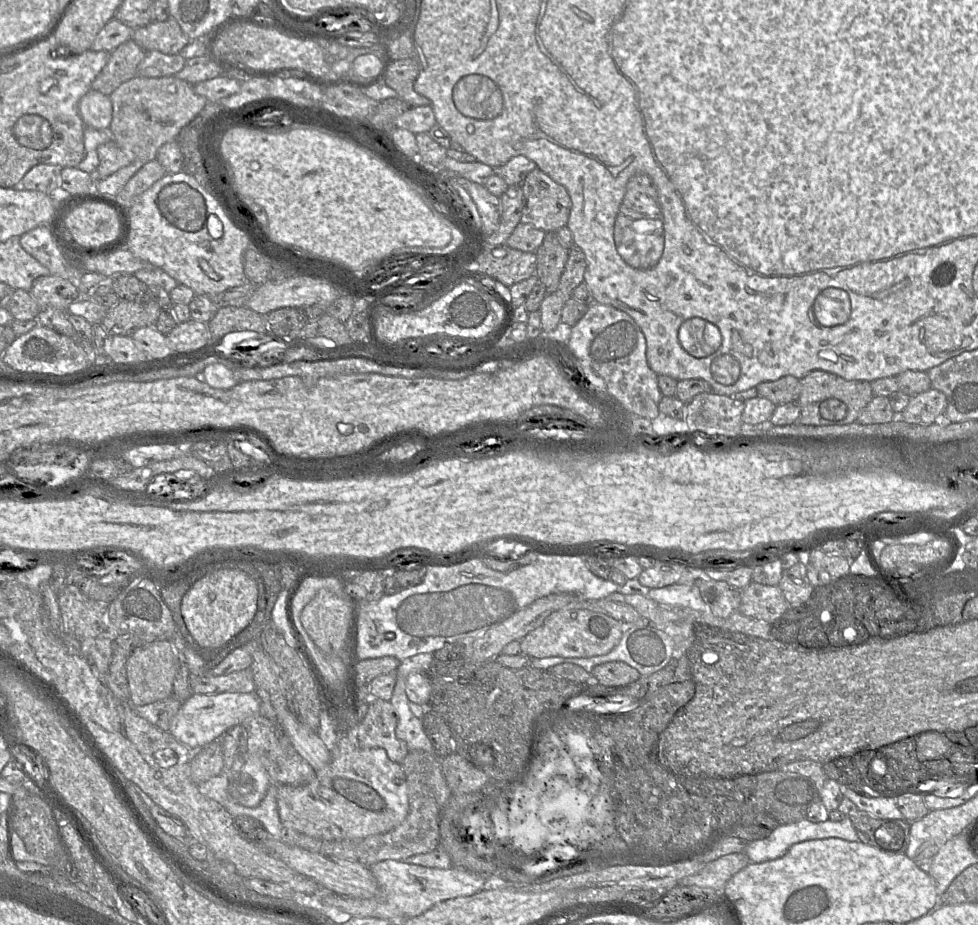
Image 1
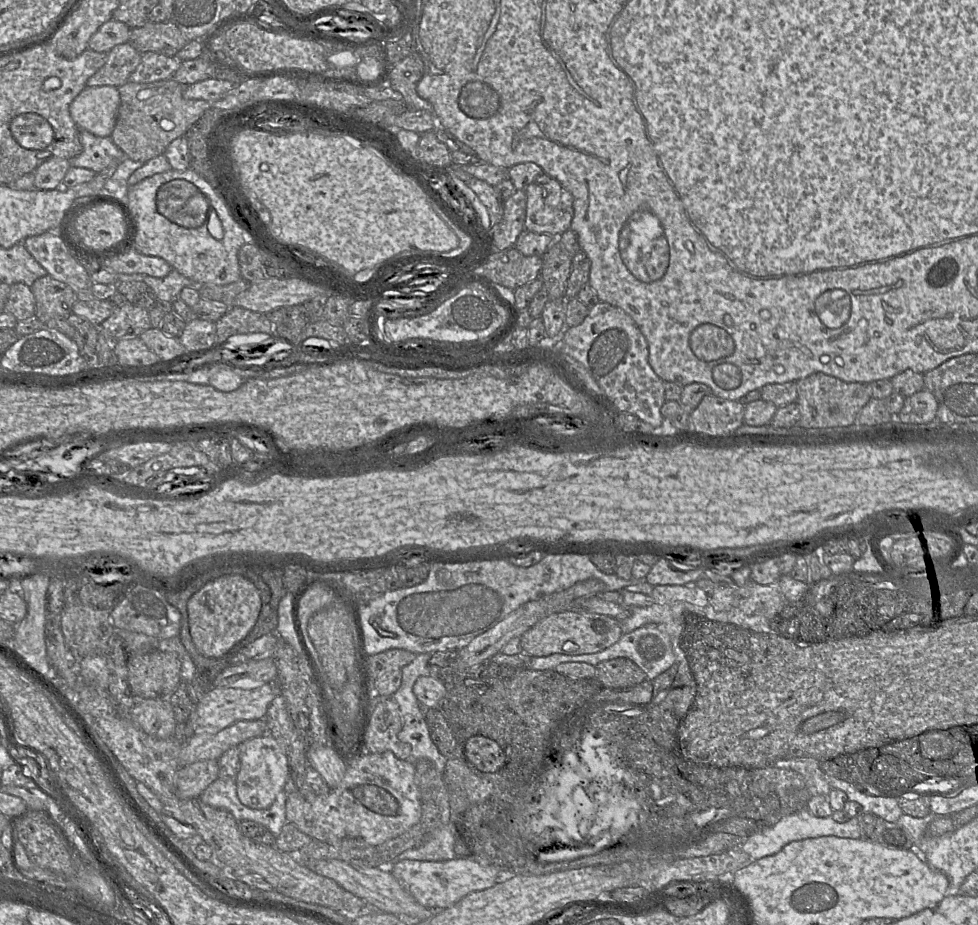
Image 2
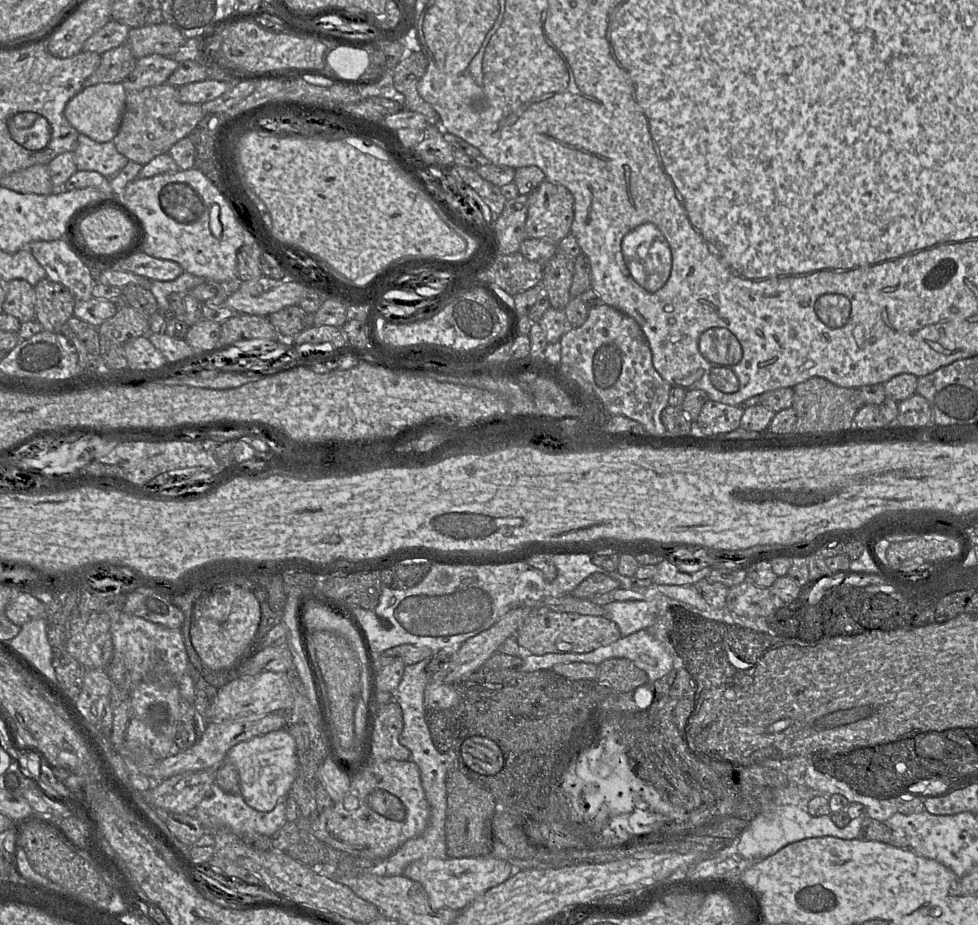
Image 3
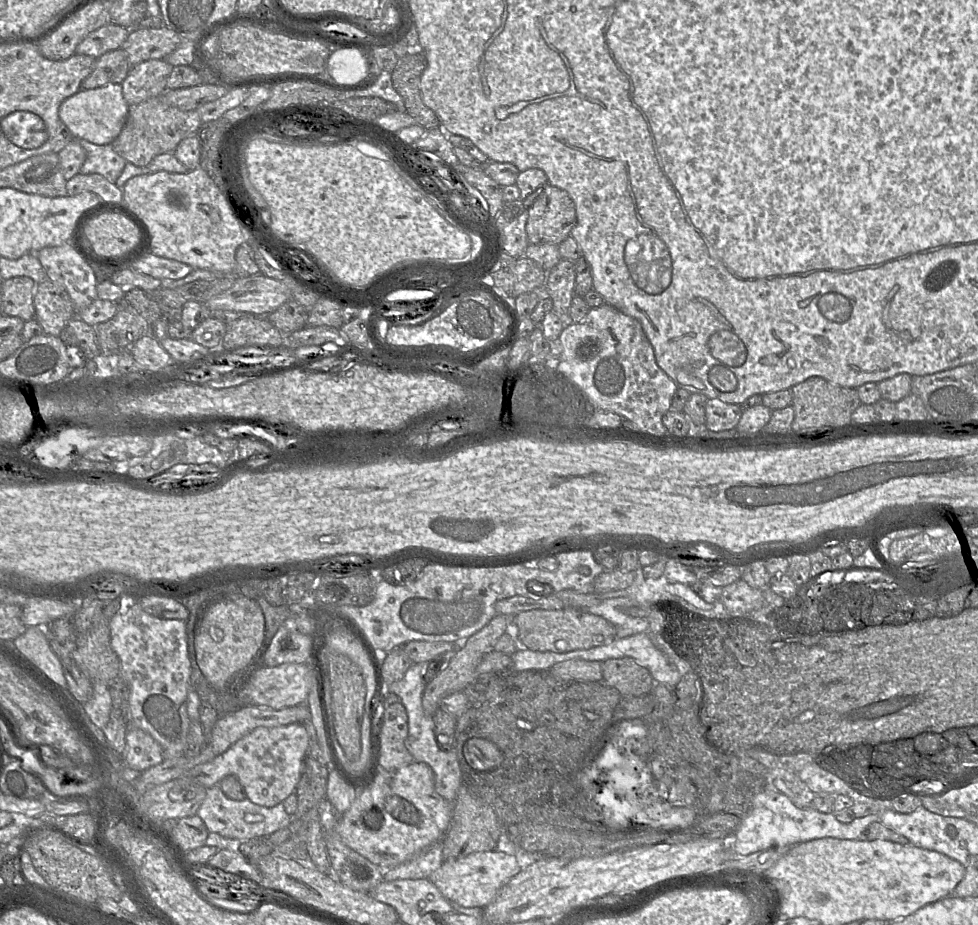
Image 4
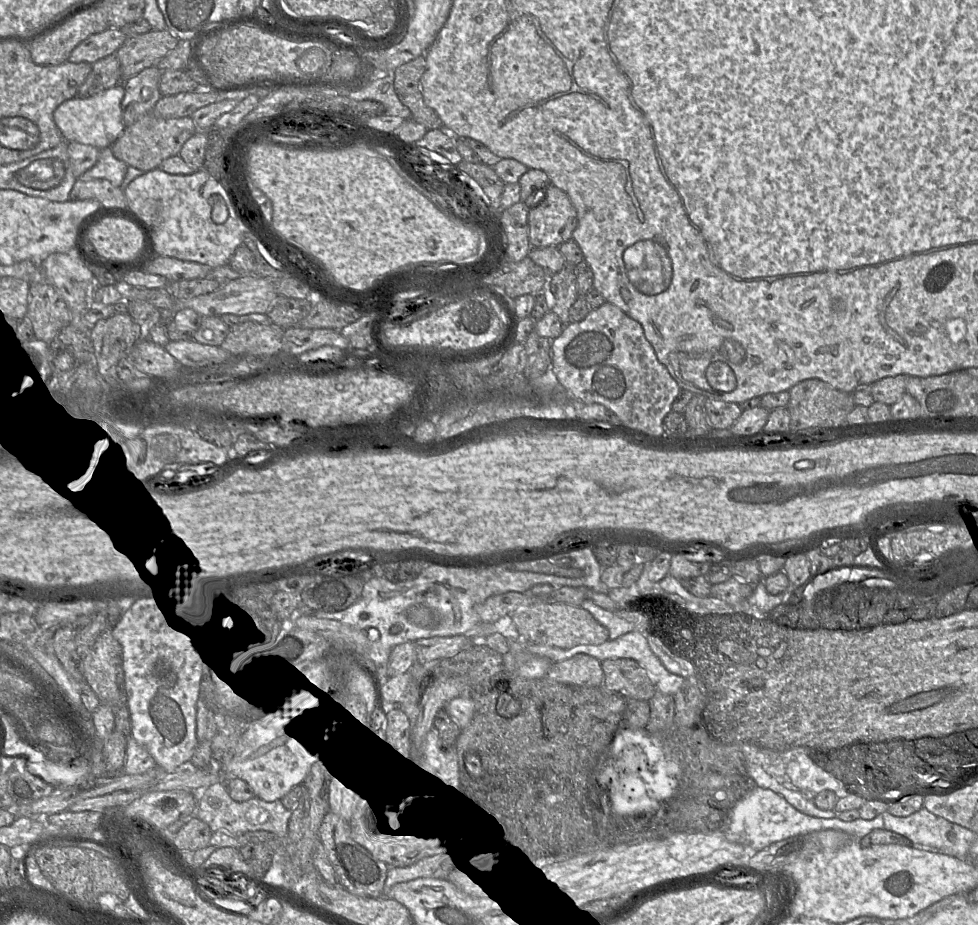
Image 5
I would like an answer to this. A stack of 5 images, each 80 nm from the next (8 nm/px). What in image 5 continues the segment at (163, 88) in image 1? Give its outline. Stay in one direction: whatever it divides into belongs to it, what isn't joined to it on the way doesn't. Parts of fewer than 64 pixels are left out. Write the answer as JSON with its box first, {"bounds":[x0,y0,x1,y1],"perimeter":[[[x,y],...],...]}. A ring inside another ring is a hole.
{"bounds":[111,112,198,172],"perimeter":[[[152,112],[145,114],[132,125],[125,127],[124,132],[111,145],[114,156],[144,172],[158,168],[161,162],[169,157],[179,155],[184,143],[198,131],[192,118],[161,118]]]}

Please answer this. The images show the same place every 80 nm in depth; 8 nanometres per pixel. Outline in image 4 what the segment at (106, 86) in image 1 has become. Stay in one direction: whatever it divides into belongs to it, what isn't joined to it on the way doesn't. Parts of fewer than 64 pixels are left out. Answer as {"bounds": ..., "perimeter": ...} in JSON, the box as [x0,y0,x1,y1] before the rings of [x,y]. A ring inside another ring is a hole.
{"bounds":[80,48,131,90],"perimeter":[[[122,48],[108,51],[97,58],[94,70],[83,80],[80,90],[121,84],[131,68],[127,53]]]}

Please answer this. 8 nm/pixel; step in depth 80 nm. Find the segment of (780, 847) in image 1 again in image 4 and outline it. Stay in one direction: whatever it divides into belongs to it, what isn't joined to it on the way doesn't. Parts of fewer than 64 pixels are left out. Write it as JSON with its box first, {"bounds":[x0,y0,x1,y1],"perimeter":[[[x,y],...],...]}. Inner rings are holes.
{"bounds":[734,789,880,855],"perimeter":[[[763,789],[754,799],[751,810],[739,816],[734,852],[749,855],[774,847],[792,847],[796,844],[819,838],[858,840],[859,835],[873,822],[880,822],[880,816],[872,814],[855,818],[850,823],[839,822],[833,813],[821,813],[815,809],[800,809],[791,800],[776,791]]]}

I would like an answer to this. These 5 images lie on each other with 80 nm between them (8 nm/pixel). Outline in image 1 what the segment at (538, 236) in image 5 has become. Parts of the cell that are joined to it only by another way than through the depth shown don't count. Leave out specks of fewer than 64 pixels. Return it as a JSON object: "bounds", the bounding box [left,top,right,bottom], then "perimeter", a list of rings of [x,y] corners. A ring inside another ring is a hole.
{"bounds":[520,168,571,233],"perimeter":[[[538,168],[532,170],[520,185],[523,191],[521,223],[530,224],[545,233],[556,233],[567,225],[571,199],[565,187],[556,183]]]}

